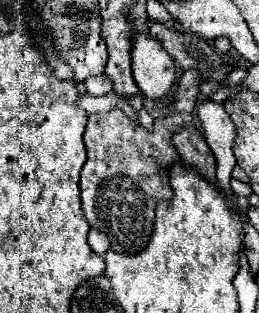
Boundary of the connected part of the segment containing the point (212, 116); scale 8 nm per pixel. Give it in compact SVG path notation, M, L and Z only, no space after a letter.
M211 99L203 101L197 107L197 115L201 119L205 141L217 159L217 185L229 197L233 197L229 179L231 179L231 171L235 167L235 155L231 151L231 145L235 139L235 125L229 119L229 115L225 113L223 105L215 103Z

